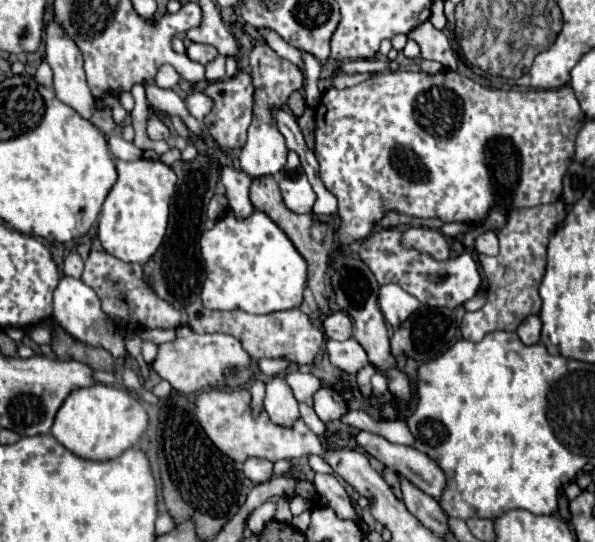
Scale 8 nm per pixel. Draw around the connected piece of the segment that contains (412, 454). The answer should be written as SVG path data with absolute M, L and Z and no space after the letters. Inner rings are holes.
M359 432L355 438L361 448L365 448L387 468L411 480L419 490L423 490L437 502L441 500L441 494L447 486L447 476L433 458L415 448L391 444L385 438L371 432Z

